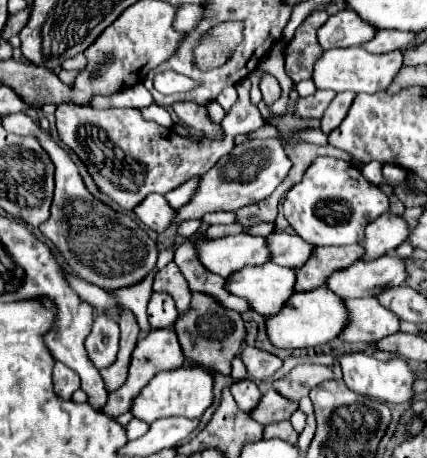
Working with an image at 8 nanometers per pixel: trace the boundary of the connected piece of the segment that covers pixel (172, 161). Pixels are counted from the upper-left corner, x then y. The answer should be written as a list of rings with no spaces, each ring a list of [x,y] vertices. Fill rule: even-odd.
[[[246,78],[236,85],[239,95],[237,104],[231,108],[221,125],[224,125],[225,140],[203,140],[201,146],[179,136],[173,128],[163,128],[155,122],[143,120],[141,112],[137,108],[111,108],[111,110],[91,110],[91,108],[57,108],[57,132],[59,140],[67,144],[79,160],[87,166],[87,172],[91,174],[97,188],[109,196],[119,208],[131,210],[137,202],[141,202],[147,194],[167,194],[175,190],[177,186],[189,182],[191,178],[197,178],[205,174],[215,162],[229,154],[235,146],[234,137],[245,134],[265,124],[258,108],[250,101],[252,84]],[[101,128],[105,130],[109,142],[117,146],[121,152],[101,152]],[[117,154],[123,154],[117,166]],[[141,164],[141,166],[133,166]]]

